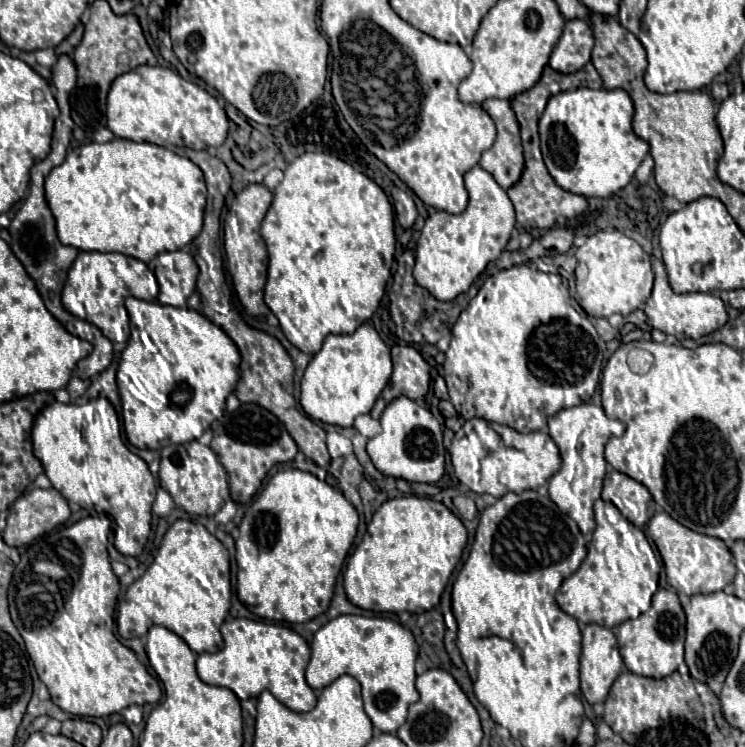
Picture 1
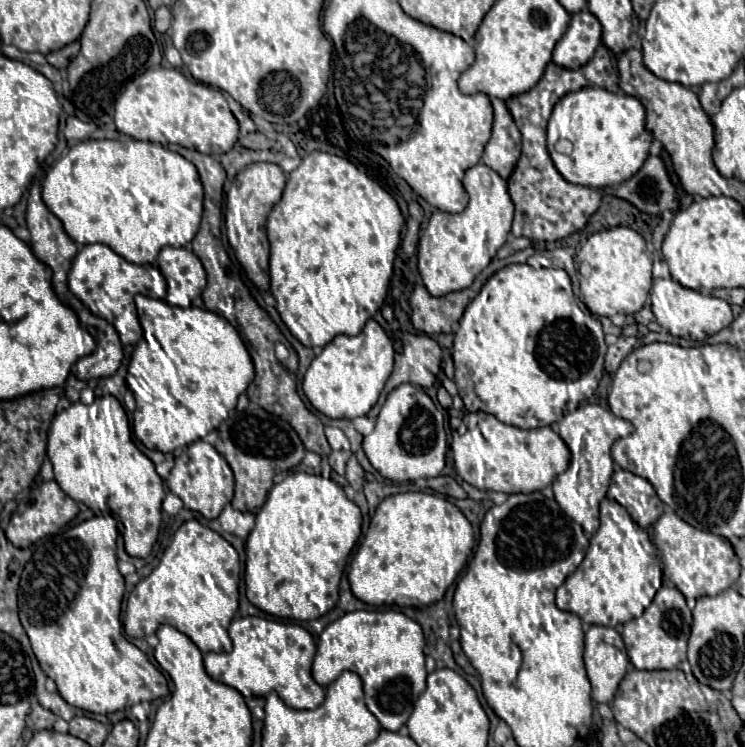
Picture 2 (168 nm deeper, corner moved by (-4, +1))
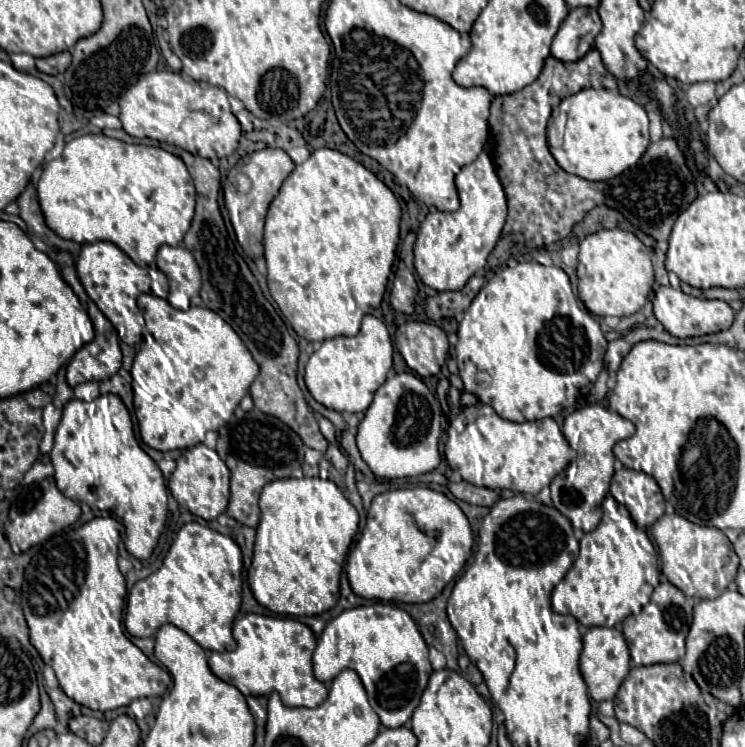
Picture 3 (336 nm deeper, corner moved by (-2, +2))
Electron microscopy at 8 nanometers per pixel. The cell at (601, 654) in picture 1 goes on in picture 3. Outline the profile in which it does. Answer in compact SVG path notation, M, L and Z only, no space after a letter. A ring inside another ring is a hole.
M604 626L590 628L583 636L580 672L582 672L582 678L588 686L588 694L592 700L596 700L596 702L612 700L616 696L620 684L624 682L624 678L630 672L630 650L626 646L622 632L618 632L616 628L604 628Z

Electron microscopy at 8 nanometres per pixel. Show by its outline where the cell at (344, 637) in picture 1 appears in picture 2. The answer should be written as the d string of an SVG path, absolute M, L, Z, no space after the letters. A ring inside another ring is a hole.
M352 611L330 623L318 637L318 651L312 665L312 677L318 685L330 685L342 671L354 671L364 683L366 703L370 713L388 731L398 731L412 713L418 695L426 687L426 667L424 667L424 635L422 627L400 611Z

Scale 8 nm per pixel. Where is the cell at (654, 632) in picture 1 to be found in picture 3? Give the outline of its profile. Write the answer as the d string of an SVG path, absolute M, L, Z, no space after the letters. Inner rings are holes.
M662 580L650 598L650 602L642 608L640 614L628 616L624 620L624 638L630 648L630 656L634 664L648 666L660 662L678 662L684 656L684 640L688 636L688 628L692 622L692 606L668 580Z

